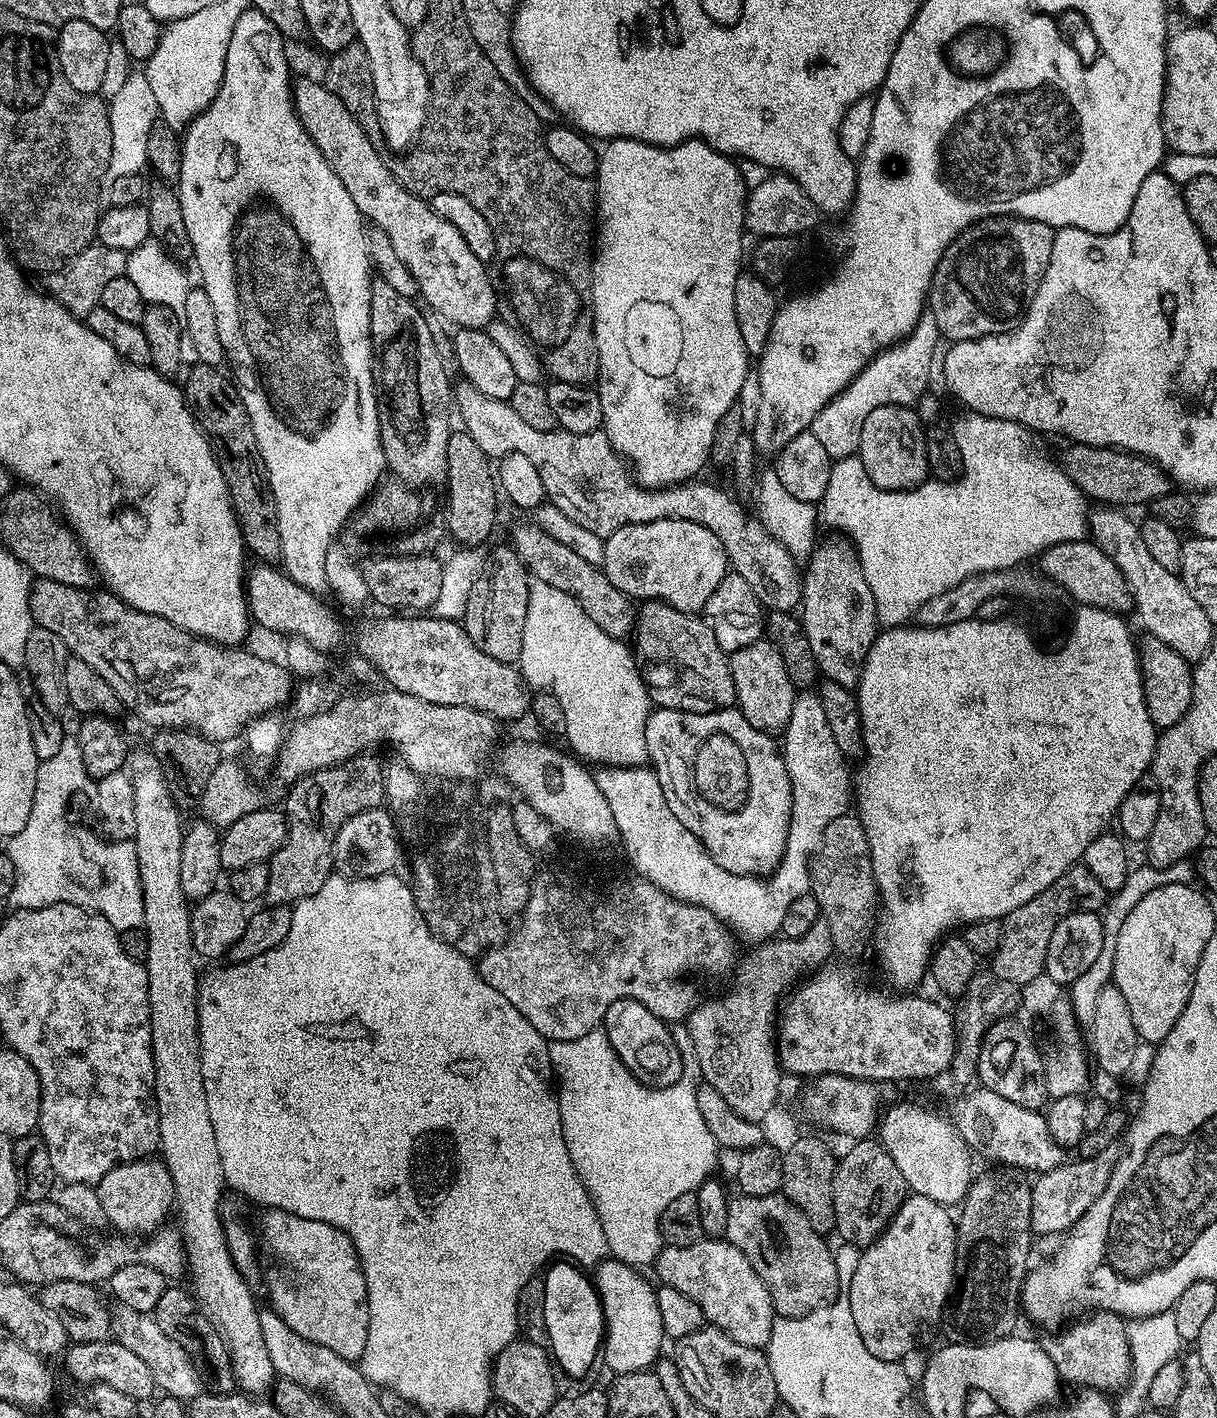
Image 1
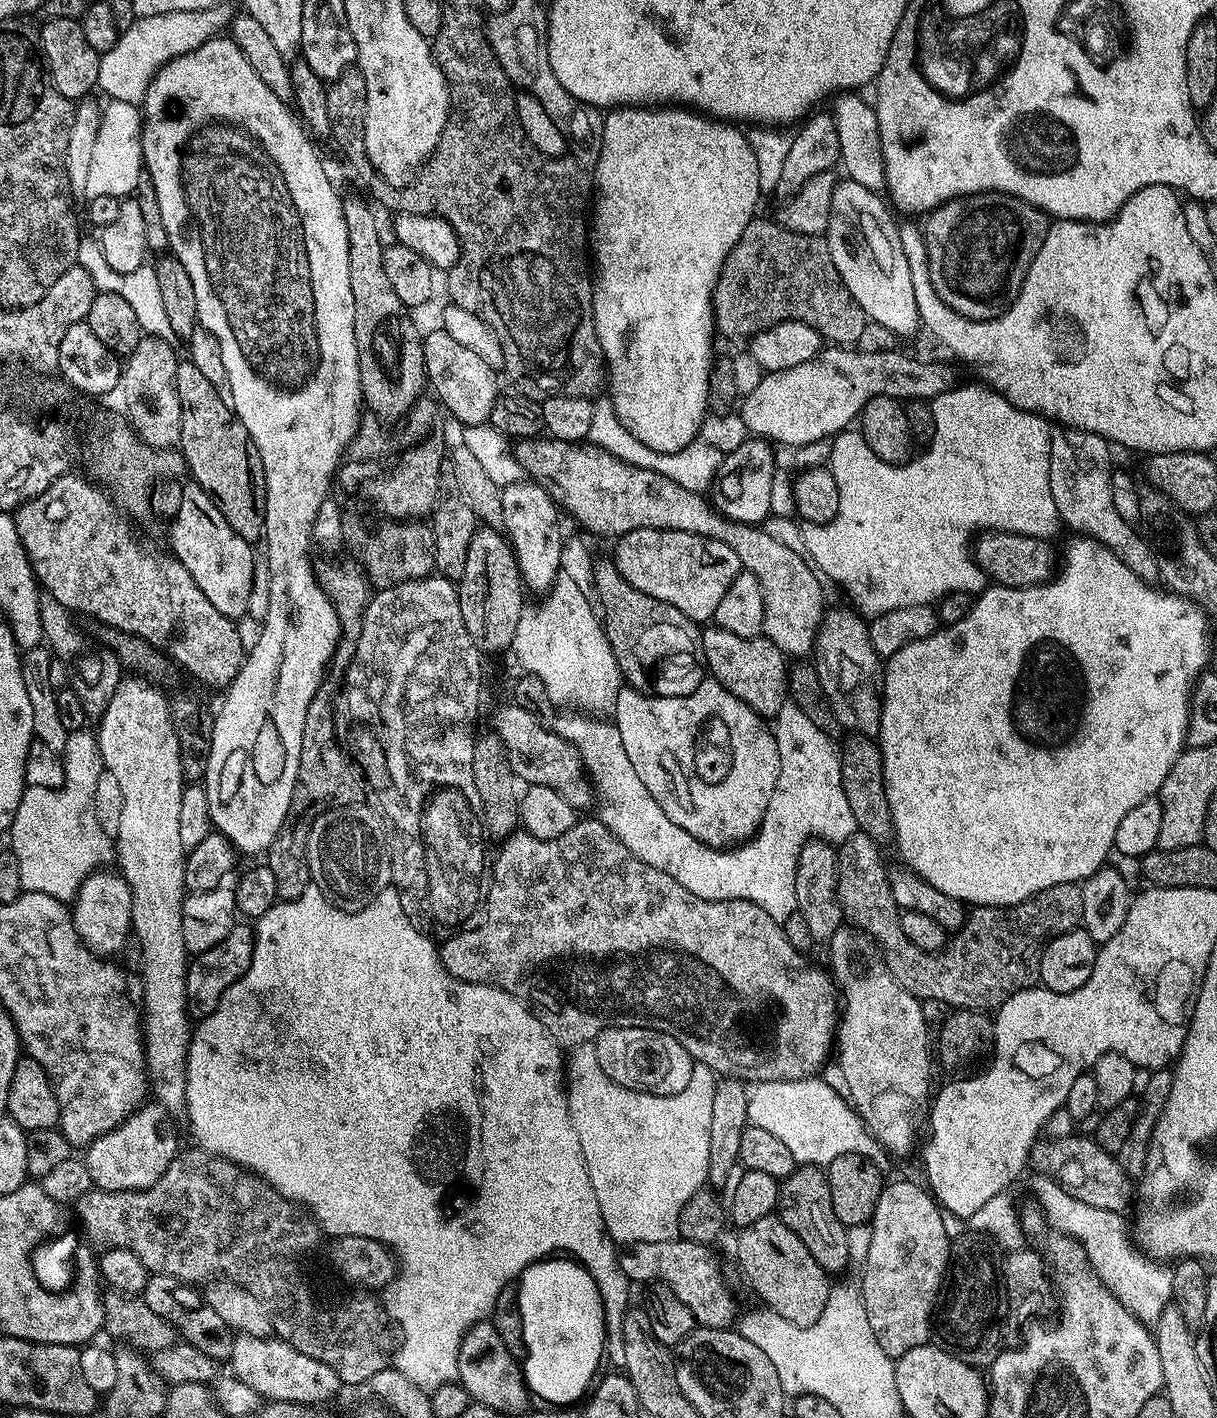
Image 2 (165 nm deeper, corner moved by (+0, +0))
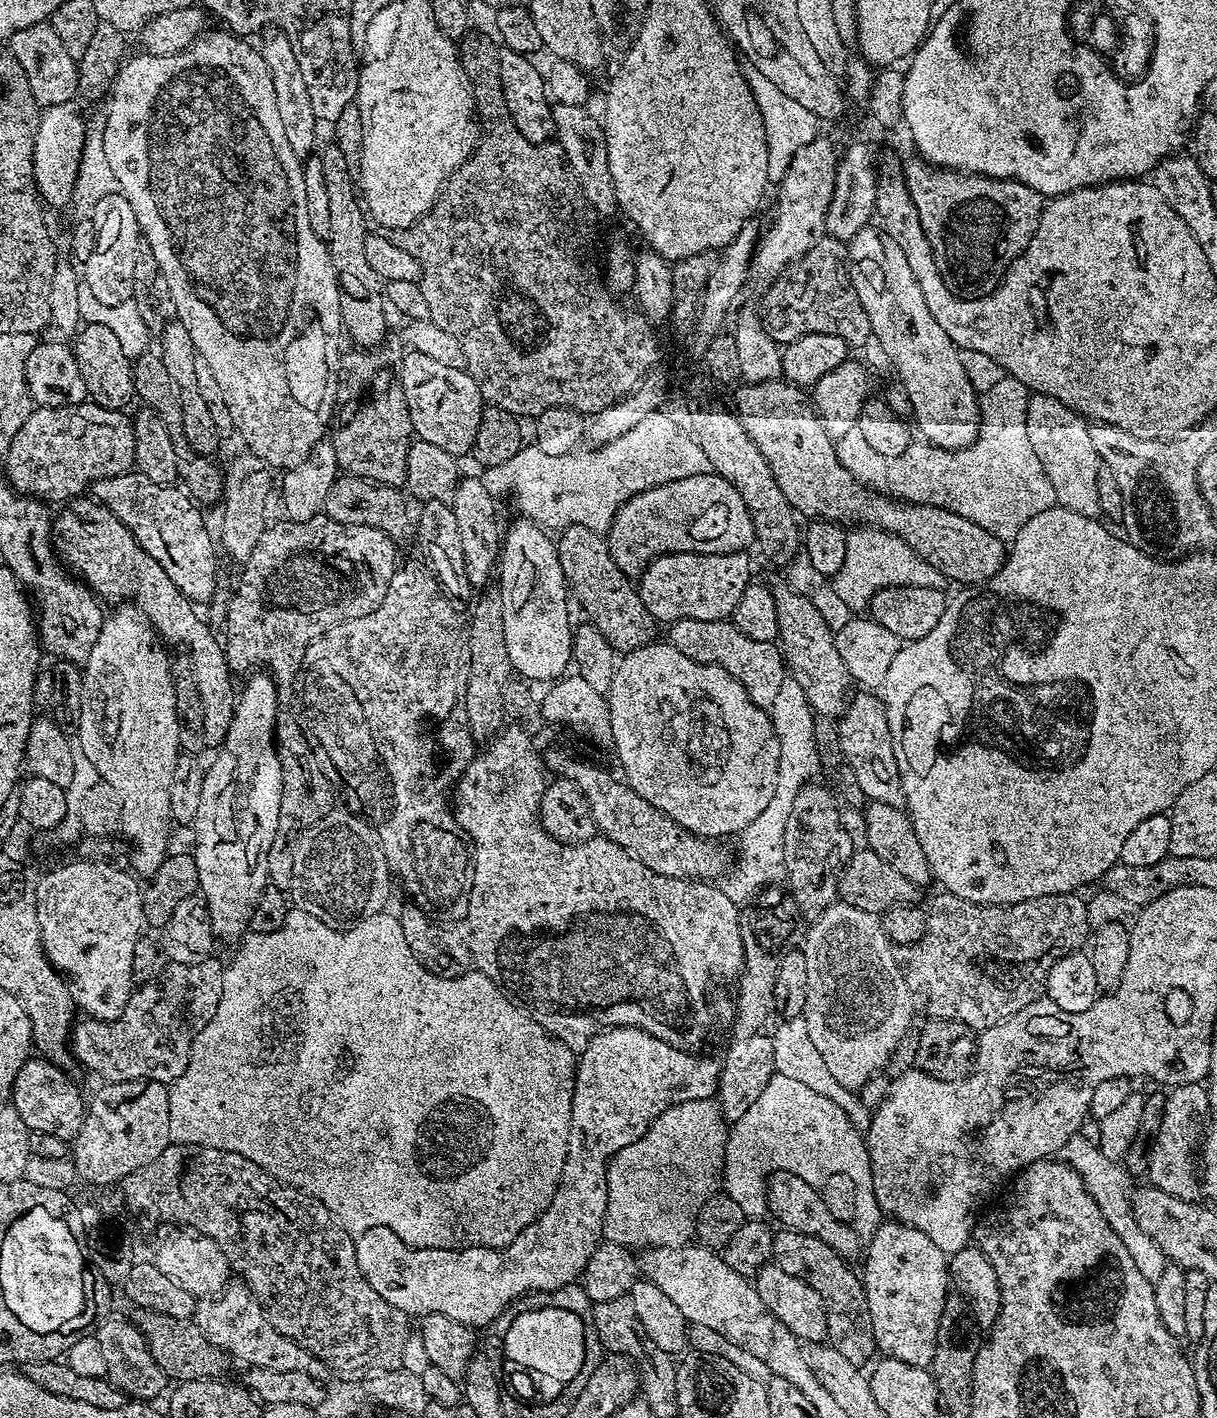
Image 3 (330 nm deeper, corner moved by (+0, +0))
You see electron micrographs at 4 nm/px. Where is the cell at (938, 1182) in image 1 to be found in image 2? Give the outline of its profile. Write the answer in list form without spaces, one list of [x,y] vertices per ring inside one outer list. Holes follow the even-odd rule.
[[[851,926],[840,927],[831,940],[827,941],[826,948],[832,955],[831,975],[842,993],[842,1011],[838,1016],[834,1044],[838,1049],[838,1056],[840,1052],[838,1065],[846,1074],[847,1085],[850,1086],[847,1099],[881,1146],[893,1157],[904,1156],[915,1146],[916,1131],[929,1115],[930,1093],[933,1091],[934,1056],[933,1053],[932,1056],[928,1053],[930,1029],[923,1020],[923,1006],[921,1001],[909,994],[892,977],[876,943],[860,929]]]

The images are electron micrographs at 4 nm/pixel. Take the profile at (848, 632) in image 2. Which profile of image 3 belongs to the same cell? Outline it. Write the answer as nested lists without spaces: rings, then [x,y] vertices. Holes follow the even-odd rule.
[[[860,690],[860,693],[849,699],[848,707],[843,716],[839,717],[838,725],[841,736],[843,763],[852,767],[856,775],[856,784],[865,792],[869,801],[903,805],[904,791],[900,785],[898,758],[894,754],[890,722],[886,718],[886,706],[879,695],[872,690]]]

